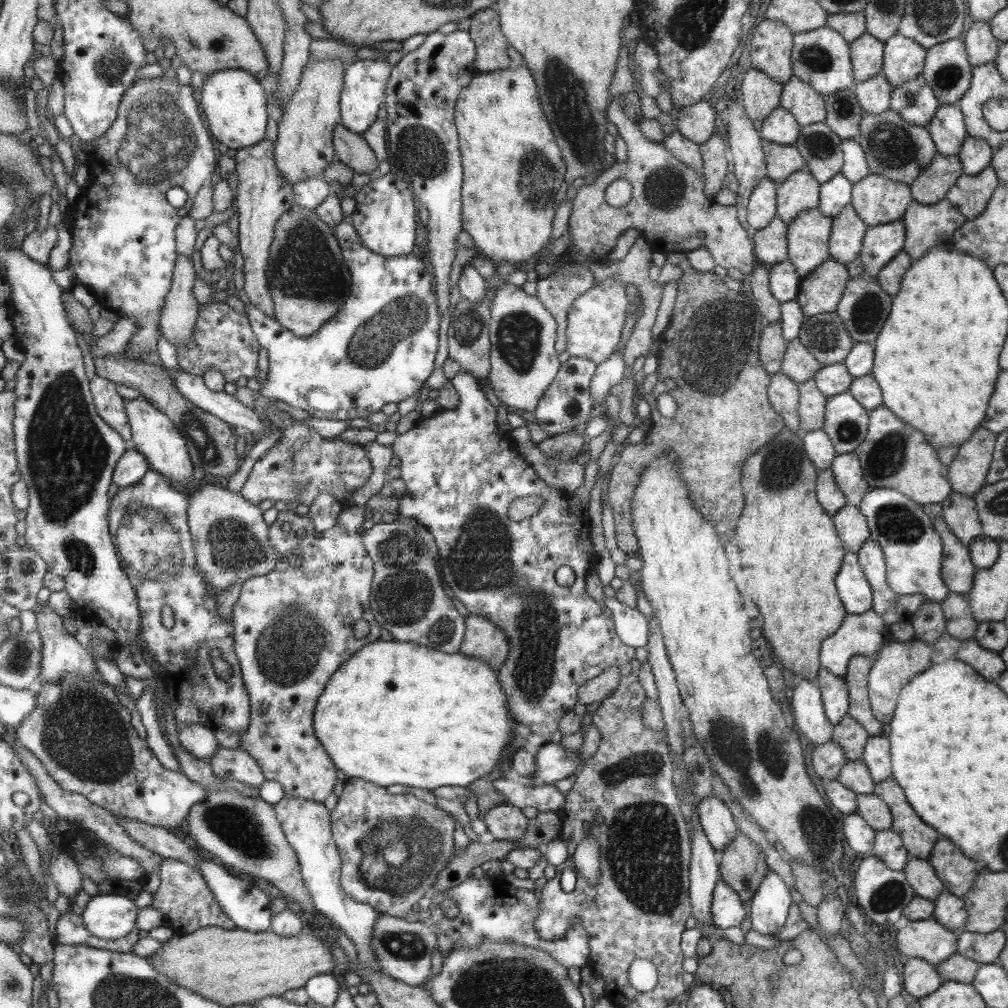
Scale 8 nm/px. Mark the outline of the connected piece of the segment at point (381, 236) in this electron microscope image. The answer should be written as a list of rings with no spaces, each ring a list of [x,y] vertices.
[[[393,173],[371,180],[357,190],[356,211],[351,218],[364,246],[384,256],[412,254],[416,238],[416,206],[412,191],[402,177]]]

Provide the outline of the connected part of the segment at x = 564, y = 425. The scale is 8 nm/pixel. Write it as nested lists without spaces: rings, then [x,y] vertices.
[[[570,358],[560,365],[557,375],[544,391],[534,413],[537,424],[549,436],[582,429],[591,419],[594,406],[591,401],[590,383],[596,367],[596,363],[580,358]]]

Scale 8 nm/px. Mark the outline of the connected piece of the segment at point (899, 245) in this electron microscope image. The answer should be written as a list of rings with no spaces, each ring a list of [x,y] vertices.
[[[903,220],[868,228],[863,252],[859,254],[866,274],[874,277],[900,252],[906,244],[906,224]]]

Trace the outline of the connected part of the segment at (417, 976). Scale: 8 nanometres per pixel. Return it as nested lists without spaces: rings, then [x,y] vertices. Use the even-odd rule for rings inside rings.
[[[380,913],[372,934],[372,952],[376,954],[376,963],[382,967],[382,973],[400,980],[410,986],[422,985],[431,980],[432,952],[438,948],[435,932],[422,919],[406,922],[401,918]]]

